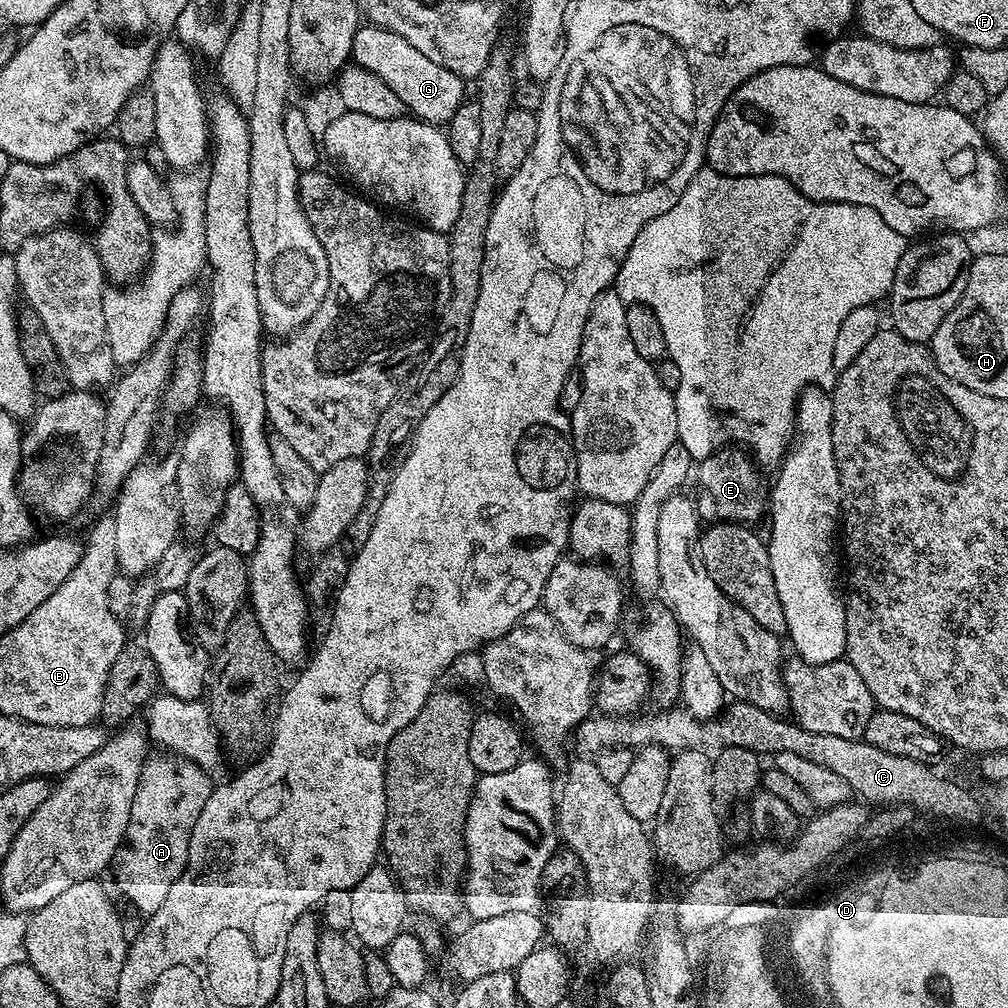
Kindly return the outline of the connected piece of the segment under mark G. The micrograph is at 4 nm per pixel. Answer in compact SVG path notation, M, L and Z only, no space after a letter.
M361 26L354 34L351 59L359 67L378 74L378 78L382 78L382 82L386 82L386 86L398 94L405 109L415 119L425 120L427 124L447 125L448 120L454 118L458 106L466 103L466 81L462 77L454 74L454 70L446 70L446 66L438 66L438 62L430 62L430 58L414 50L406 38L387 32L384 28Z

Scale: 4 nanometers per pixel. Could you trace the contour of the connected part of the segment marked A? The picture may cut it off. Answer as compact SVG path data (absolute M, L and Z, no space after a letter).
M175 754L159 755L144 762L129 825L114 859L116 880L121 890L143 914L154 913L162 906L170 886L174 886L182 874L194 822L198 822L198 814L202 814L202 806L206 806L206 798L210 798L214 787L214 780L208 777L211 775L193 760Z

